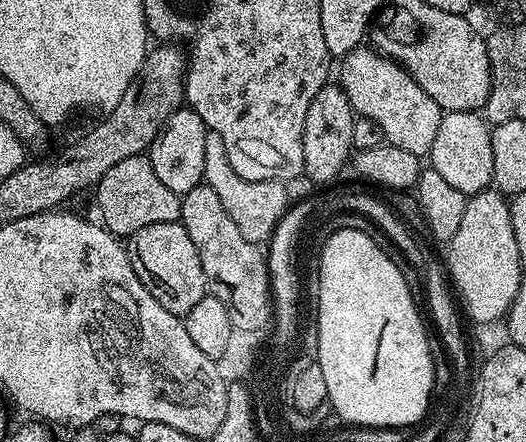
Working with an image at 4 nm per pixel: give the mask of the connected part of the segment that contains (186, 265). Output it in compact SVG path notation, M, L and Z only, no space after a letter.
M180 221L163 225L147 225L147 229L139 229L128 236L127 250L131 269L135 269L135 277L147 285L147 293L163 305L171 313L184 317L188 311L195 309L199 301L207 293L203 265L199 261L199 252L191 242L187 229Z

